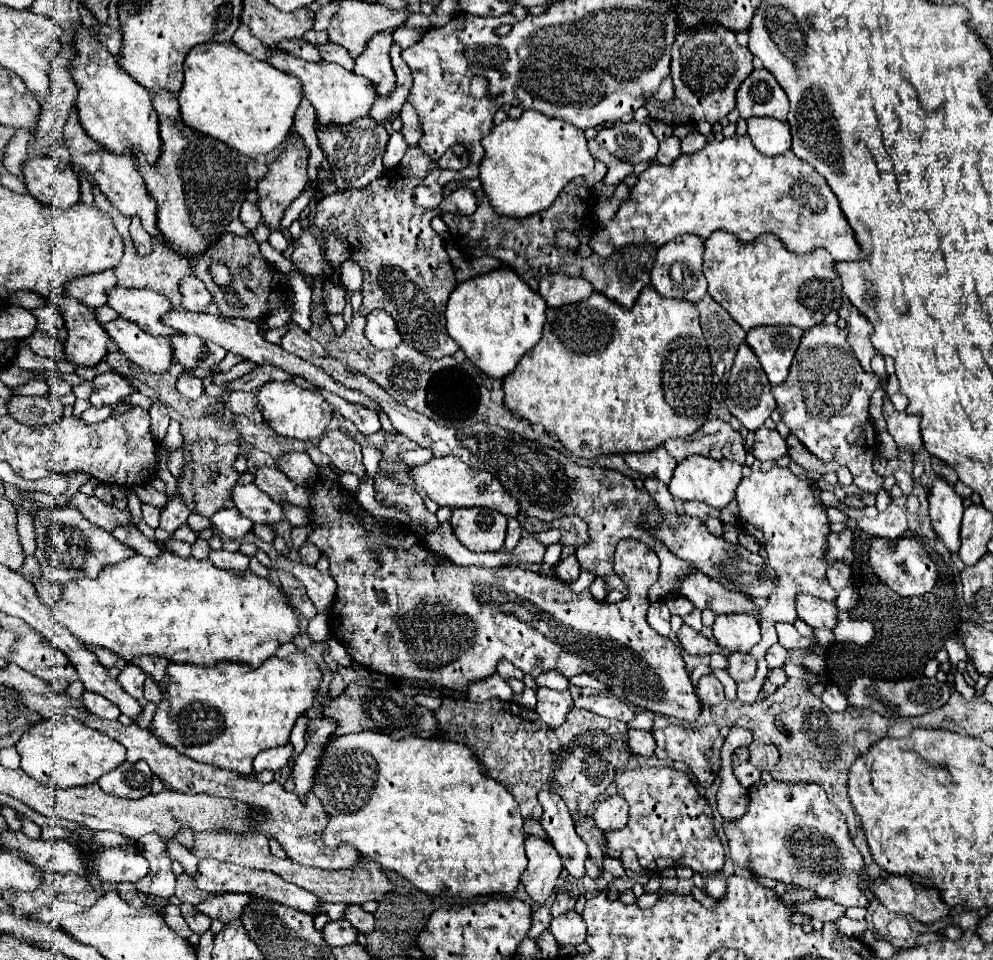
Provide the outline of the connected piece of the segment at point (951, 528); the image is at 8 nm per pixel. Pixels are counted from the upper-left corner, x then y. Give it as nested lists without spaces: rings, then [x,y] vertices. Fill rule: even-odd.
[[[935,478],[931,484],[929,516],[945,548],[949,552],[959,552],[959,526],[963,518],[963,500],[943,478]]]

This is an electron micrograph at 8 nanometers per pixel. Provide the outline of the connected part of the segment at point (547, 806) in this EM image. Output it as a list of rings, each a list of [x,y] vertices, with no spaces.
[[[541,790],[539,804],[543,806],[541,826],[549,834],[553,846],[563,858],[563,866],[569,870],[571,876],[583,878],[585,876],[585,860],[587,860],[587,844],[577,836],[573,818],[567,810],[563,798],[555,792]]]

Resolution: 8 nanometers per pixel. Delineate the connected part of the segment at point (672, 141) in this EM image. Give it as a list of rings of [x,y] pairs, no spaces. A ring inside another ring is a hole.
[[[671,136],[671,138],[667,138],[665,142],[661,142],[655,160],[657,160],[659,164],[671,164],[677,156],[681,156],[681,140],[675,138],[675,136]]]

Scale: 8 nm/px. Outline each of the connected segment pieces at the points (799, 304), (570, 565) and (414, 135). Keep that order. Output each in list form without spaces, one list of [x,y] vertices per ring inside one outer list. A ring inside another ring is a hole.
[[[717,230],[705,240],[705,262],[703,272],[709,282],[709,294],[737,320],[737,324],[745,330],[755,326],[799,326],[809,330],[825,320],[825,316],[833,310],[841,308],[843,288],[839,274],[835,272],[835,260],[829,252],[815,252],[815,256],[791,256],[775,236],[759,236],[753,244],[747,244],[733,236],[731,232]]]
[[[575,556],[561,558],[553,570],[555,570],[555,574],[557,574],[561,580],[567,580],[567,582],[575,582],[575,580],[579,578],[579,572],[581,572],[579,562],[577,562]]]
[[[411,102],[403,104],[399,118],[403,120],[401,134],[405,136],[405,142],[409,146],[417,146],[417,142],[421,138],[421,122],[419,122],[419,116],[417,116],[417,112],[415,112],[415,108],[413,108]]]

